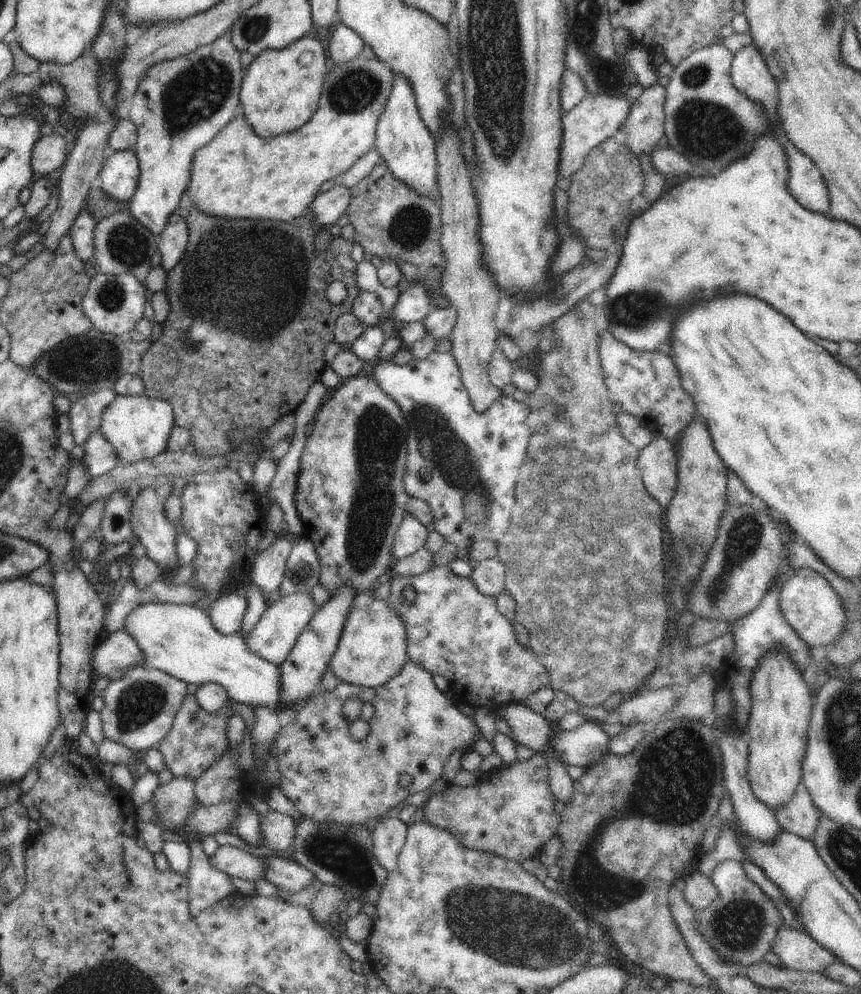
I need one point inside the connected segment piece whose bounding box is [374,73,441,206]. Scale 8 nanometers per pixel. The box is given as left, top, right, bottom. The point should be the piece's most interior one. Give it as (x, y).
(403, 141)

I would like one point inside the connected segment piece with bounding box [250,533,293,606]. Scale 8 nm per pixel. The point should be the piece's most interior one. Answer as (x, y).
(267, 573)

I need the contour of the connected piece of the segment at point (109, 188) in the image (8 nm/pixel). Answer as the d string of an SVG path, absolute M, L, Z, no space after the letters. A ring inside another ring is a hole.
M134 148L116 151L100 169L97 185L110 199L128 202L139 183L140 165Z

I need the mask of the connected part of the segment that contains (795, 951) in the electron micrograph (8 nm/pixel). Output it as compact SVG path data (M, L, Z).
M782 925L777 930L777 938L771 942L770 951L778 956L785 967L797 971L821 972L826 965L834 961L840 961L835 955L822 948L815 940L812 940L804 931L797 930L796 925Z

